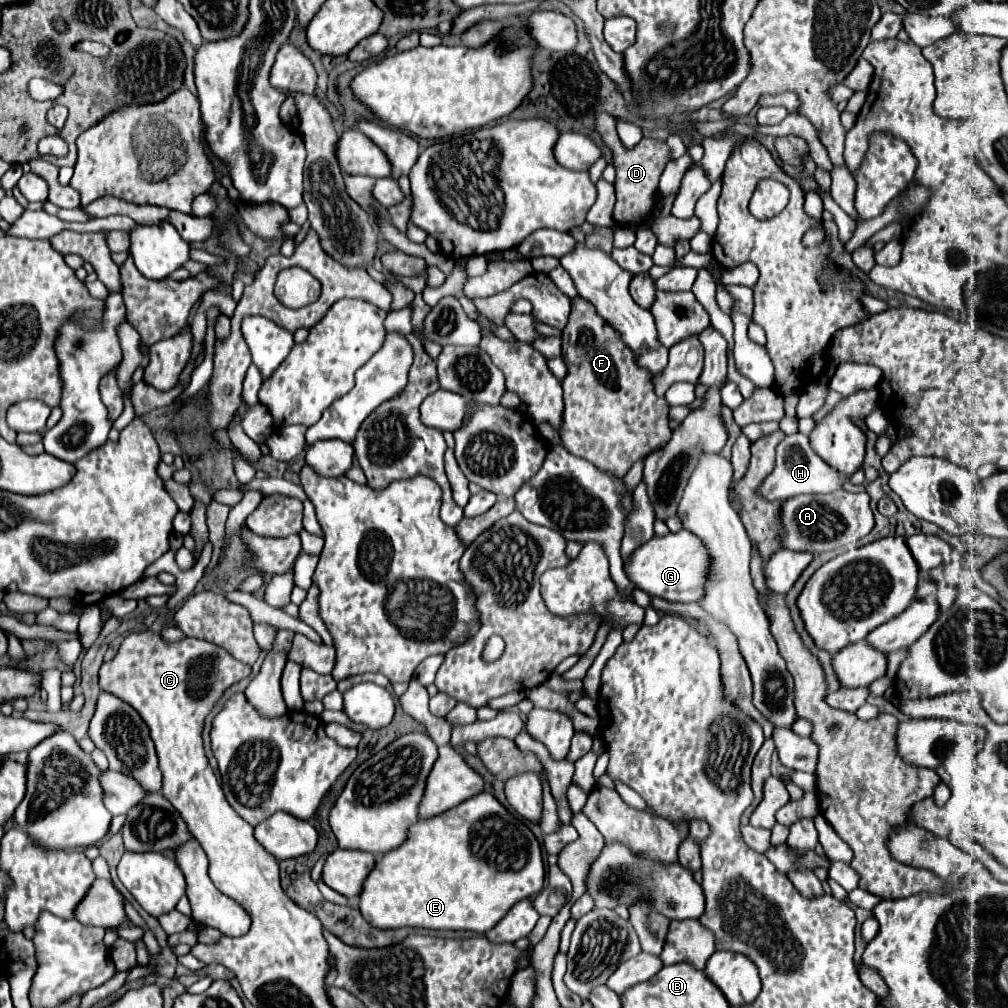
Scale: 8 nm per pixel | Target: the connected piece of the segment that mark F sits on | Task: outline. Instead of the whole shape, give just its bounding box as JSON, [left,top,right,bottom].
[560,298,672,474]

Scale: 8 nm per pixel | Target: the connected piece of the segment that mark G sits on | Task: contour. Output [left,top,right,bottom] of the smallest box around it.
[624,530,708,602]

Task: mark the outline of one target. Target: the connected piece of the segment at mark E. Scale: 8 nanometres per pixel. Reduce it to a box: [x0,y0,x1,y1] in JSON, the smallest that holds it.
[358,792,544,934]

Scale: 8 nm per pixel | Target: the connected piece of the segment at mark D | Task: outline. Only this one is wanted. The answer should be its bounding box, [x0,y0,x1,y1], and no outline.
[596,112,670,226]

